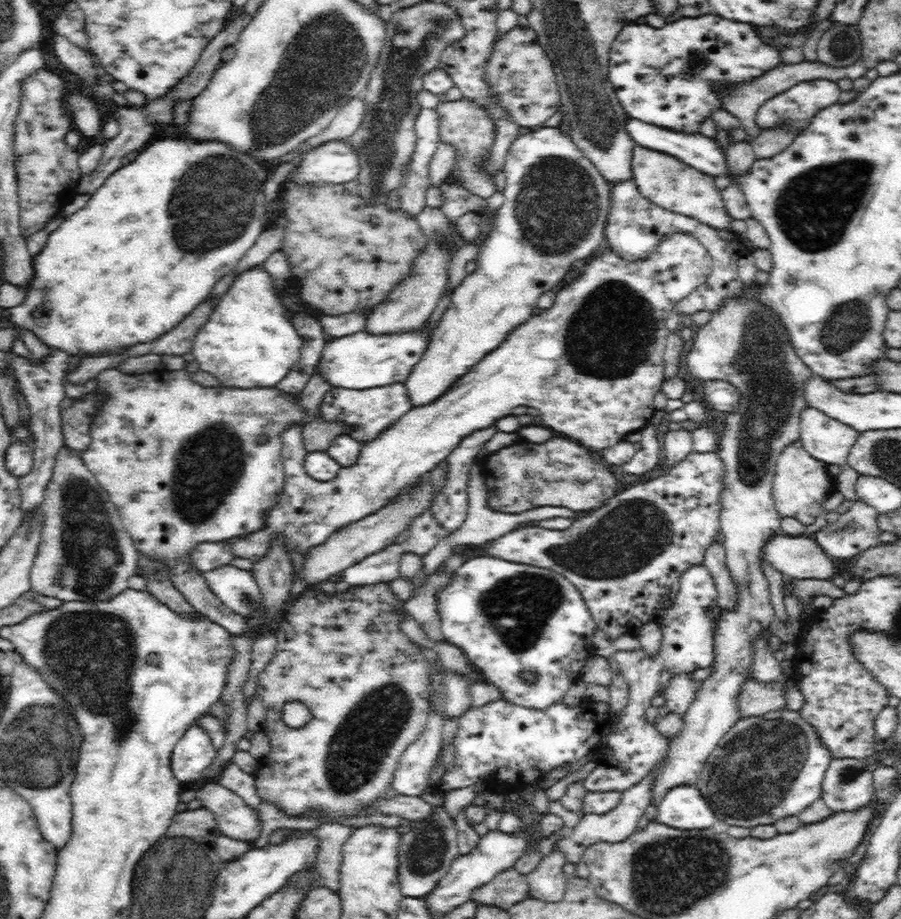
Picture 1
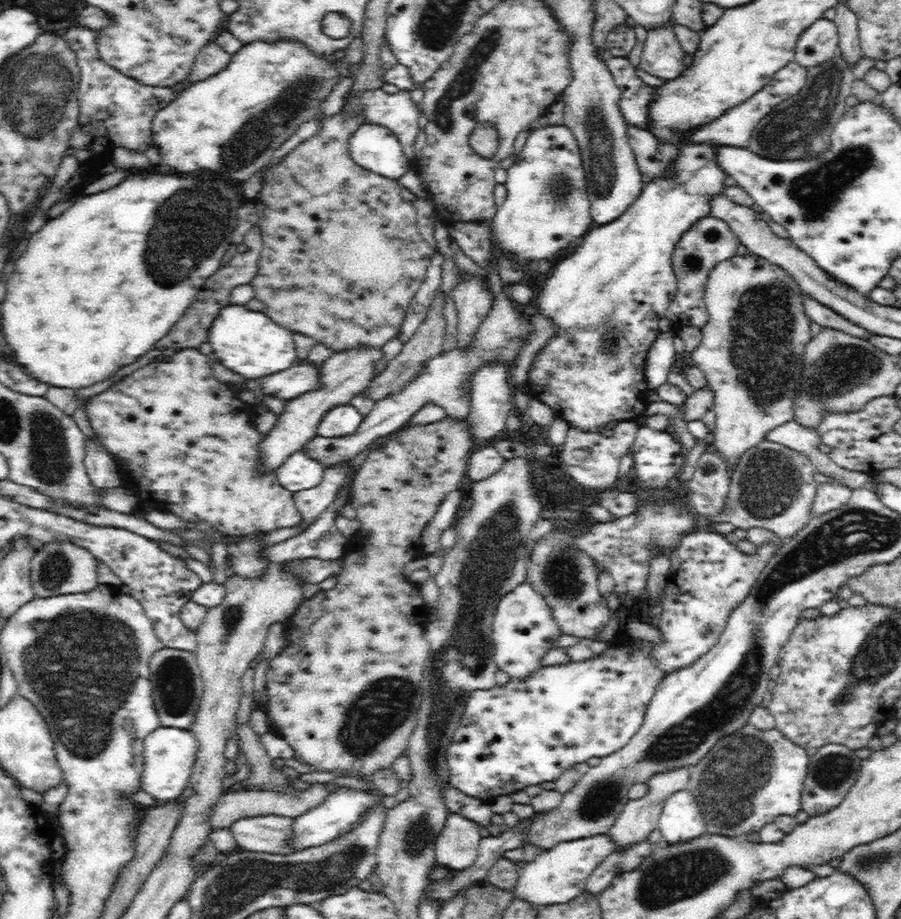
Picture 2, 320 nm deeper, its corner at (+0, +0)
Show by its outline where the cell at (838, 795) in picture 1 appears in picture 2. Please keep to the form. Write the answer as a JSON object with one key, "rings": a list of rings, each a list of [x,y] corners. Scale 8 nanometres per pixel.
{"rings":[[[841,744],[821,746],[809,760],[809,769],[801,792],[801,810],[812,817],[818,816],[818,814],[826,814],[826,812],[835,809],[852,788],[858,778],[860,769],[861,759],[856,751],[850,750]]]}

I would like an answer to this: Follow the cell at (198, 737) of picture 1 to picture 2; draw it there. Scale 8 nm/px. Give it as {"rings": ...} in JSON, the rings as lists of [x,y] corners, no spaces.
{"rings":[[[160,726],[143,740],[143,771],[141,790],[148,792],[157,802],[178,798],[189,786],[189,778],[197,757],[198,741],[188,730]]]}

